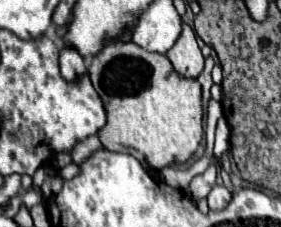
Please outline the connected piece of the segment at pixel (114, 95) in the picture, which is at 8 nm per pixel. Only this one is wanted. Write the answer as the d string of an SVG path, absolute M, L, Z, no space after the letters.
M190 25L182 27L176 45L166 55L150 53L132 41L116 41L106 45L88 67L90 81L106 109L106 125L98 131L102 147L110 151L116 151L118 145L132 147L140 151L146 163L156 171L174 163L186 163L202 141L204 111L200 83L184 77L198 77L202 69L204 57Z

